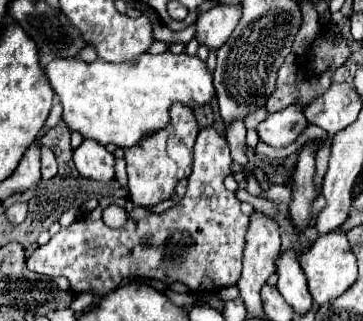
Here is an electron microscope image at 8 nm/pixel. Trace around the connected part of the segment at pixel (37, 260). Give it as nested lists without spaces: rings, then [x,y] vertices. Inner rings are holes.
[[[213,127],[201,129],[187,193],[175,207],[153,213],[149,207],[135,205],[129,197],[105,197],[95,211],[71,227],[61,227],[47,245],[35,249],[27,257],[27,267],[47,277],[67,277],[75,293],[95,291],[97,295],[107,295],[127,277],[149,277],[163,283],[179,281],[191,291],[215,291],[237,285],[249,217],[241,213],[237,195],[223,185],[229,173],[231,155],[227,141]],[[111,203],[125,207],[129,213],[129,221],[121,229],[111,229],[101,221],[103,209]]]

